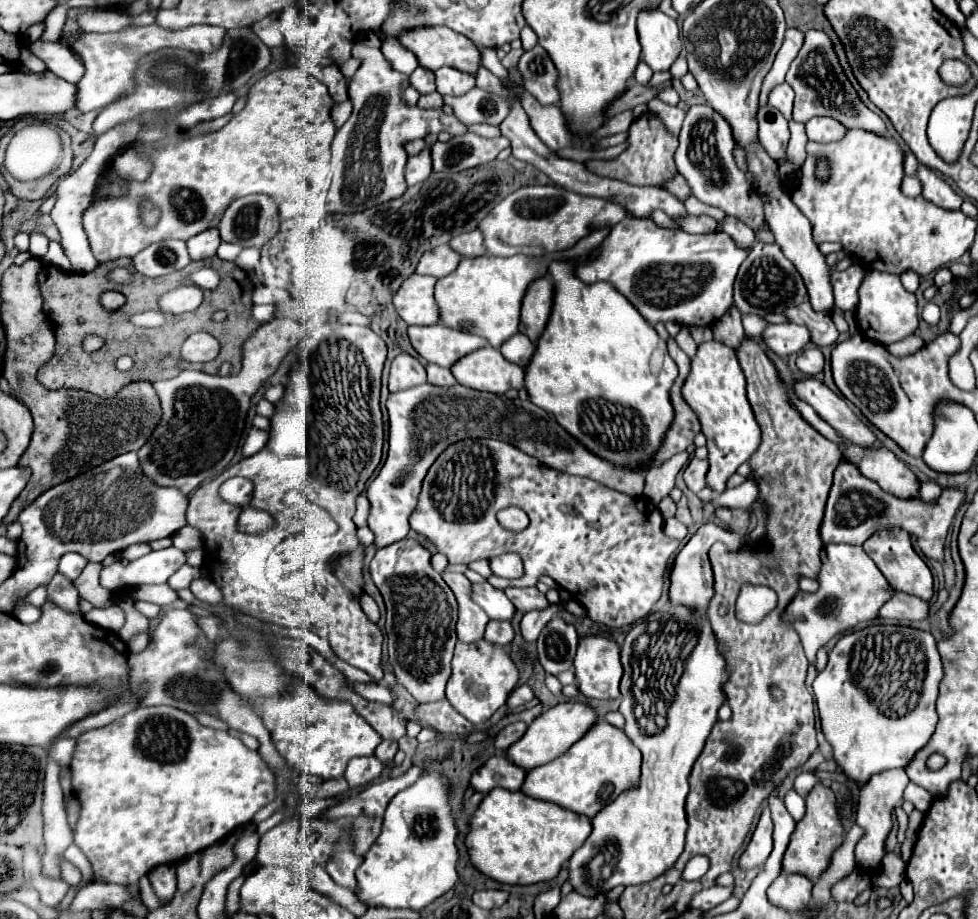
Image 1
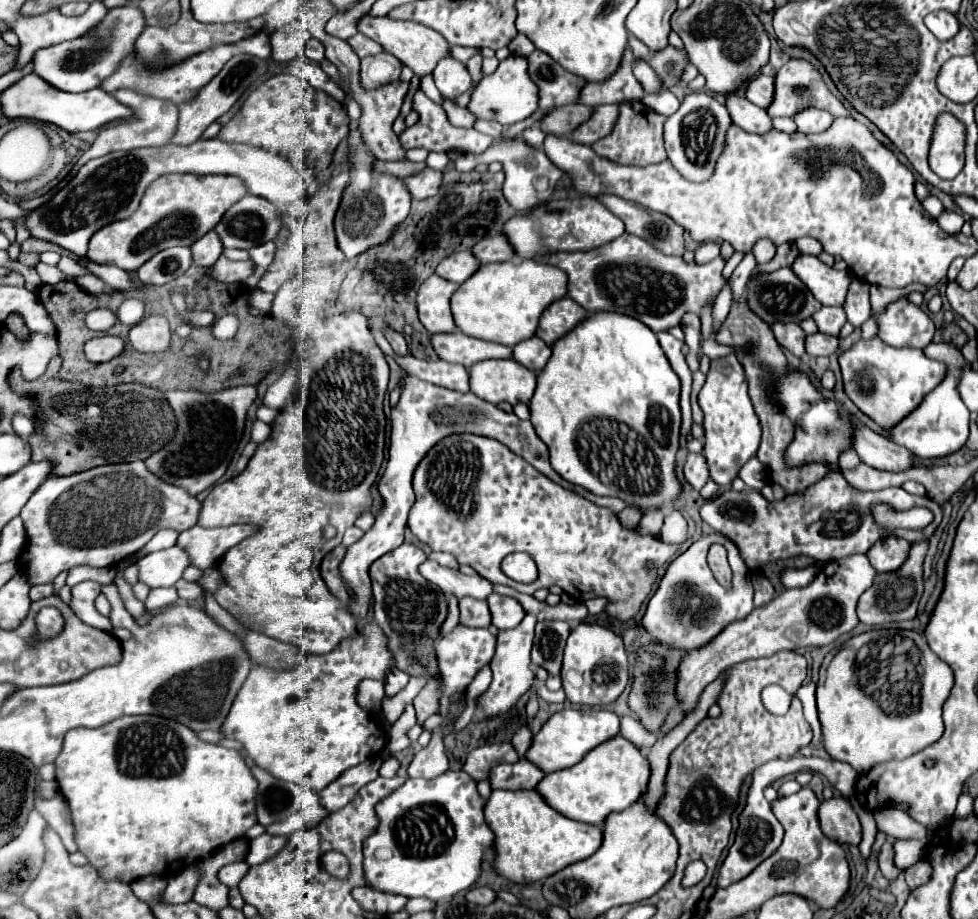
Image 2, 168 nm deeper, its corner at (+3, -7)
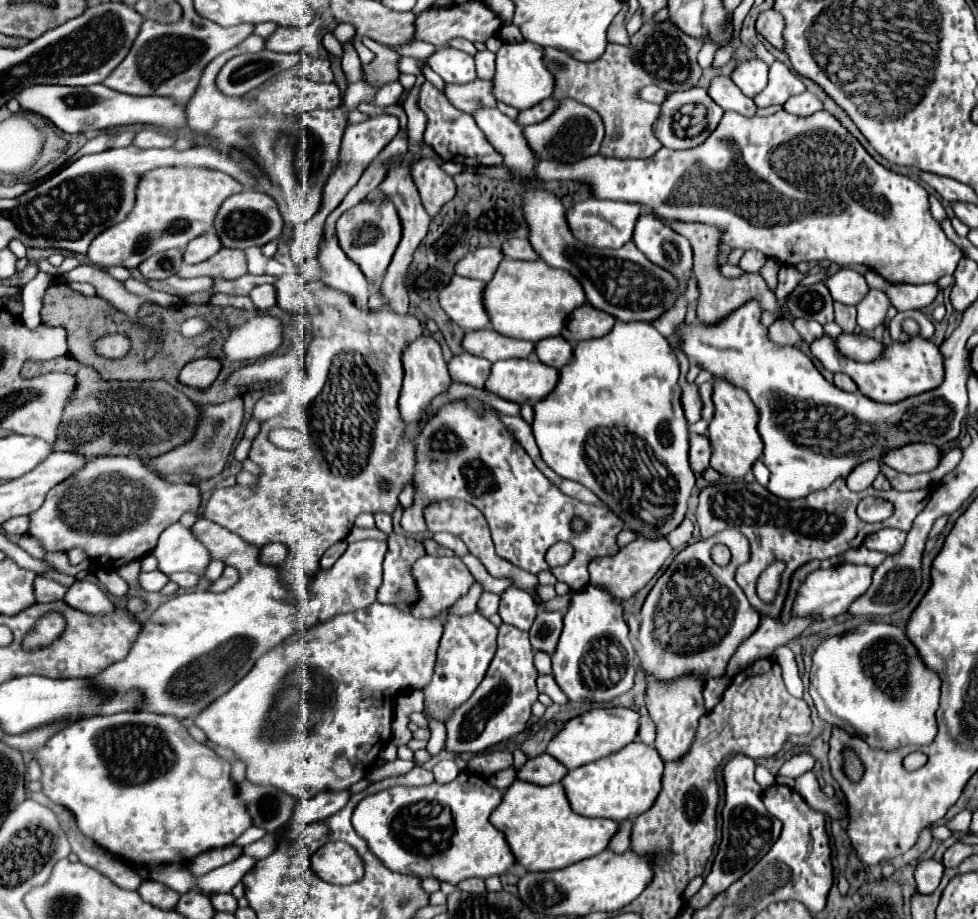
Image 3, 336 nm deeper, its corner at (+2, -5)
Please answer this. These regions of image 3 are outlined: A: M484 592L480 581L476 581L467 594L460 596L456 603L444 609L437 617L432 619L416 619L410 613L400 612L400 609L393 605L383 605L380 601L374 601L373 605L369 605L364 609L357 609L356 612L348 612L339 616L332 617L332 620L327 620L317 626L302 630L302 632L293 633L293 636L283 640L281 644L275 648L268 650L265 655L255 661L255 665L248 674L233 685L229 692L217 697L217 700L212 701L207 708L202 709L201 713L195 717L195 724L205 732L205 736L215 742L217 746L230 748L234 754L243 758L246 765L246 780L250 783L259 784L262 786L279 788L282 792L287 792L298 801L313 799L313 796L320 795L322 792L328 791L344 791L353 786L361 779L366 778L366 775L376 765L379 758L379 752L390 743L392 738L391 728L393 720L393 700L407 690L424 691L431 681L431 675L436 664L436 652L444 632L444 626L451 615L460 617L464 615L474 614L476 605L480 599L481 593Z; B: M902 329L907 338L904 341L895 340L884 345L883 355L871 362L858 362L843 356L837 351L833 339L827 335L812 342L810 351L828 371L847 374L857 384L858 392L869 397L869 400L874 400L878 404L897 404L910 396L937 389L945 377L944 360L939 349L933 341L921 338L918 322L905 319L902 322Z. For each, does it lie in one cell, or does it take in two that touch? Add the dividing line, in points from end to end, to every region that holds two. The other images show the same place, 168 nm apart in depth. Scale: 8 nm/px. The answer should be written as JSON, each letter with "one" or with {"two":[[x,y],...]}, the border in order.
{"A":"one","B":"one"}

